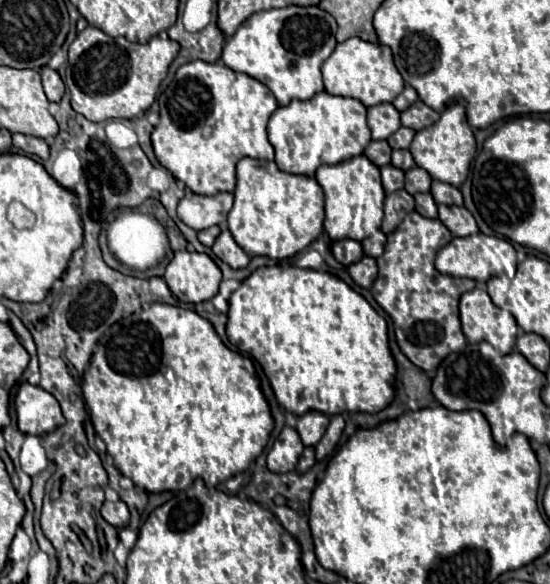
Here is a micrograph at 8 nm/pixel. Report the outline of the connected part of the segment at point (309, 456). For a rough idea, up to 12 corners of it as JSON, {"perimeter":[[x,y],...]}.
{"perimeter":[[305,448],[295,470],[305,474],[315,464],[313,448]]}

